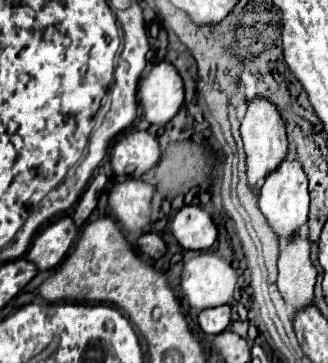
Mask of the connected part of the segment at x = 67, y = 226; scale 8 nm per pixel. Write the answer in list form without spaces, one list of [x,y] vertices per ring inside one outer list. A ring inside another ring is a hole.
[[[63,216],[55,222],[51,222],[33,240],[33,244],[27,252],[27,260],[31,260],[37,266],[37,270],[41,270],[41,272],[53,270],[65,258],[67,250],[71,248],[73,240],[77,238],[77,234],[79,234],[79,230],[73,224],[71,216]]]

